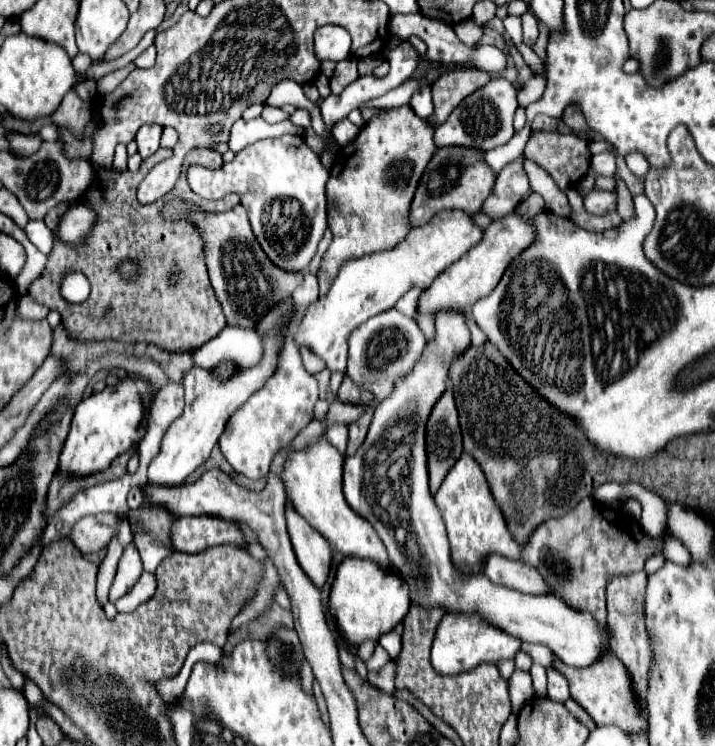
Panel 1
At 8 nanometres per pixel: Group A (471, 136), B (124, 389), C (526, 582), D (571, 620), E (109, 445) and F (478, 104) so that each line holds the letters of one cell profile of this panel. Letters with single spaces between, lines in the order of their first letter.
A F
B E
C
D

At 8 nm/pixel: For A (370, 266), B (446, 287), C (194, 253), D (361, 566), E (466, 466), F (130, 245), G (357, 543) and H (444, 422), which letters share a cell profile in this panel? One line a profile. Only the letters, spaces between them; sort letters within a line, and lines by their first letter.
A
B
C F
D
E
G
H

